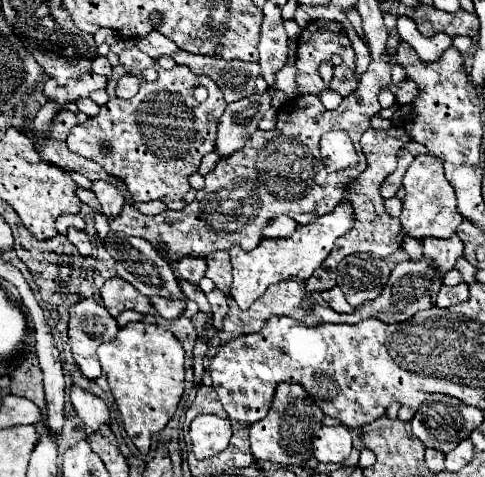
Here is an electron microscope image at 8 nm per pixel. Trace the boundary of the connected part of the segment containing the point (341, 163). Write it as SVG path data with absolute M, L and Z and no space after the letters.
M332 131L320 137L320 159L328 173L354 167L358 163L358 153L346 135L346 131Z

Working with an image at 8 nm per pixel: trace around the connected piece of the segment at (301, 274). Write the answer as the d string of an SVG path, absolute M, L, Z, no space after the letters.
M342 201L332 213L322 215L316 219L316 223L310 223L310 227L298 227L292 237L288 239L266 239L260 241L260 245L254 251L240 251L238 247L232 247L230 251L230 263L232 263L232 285L230 285L230 297L238 303L240 309L248 309L272 283L280 283L284 279L296 277L300 281L308 281L308 277L322 265L322 261L330 255L334 241L342 237L346 231L350 231L354 219L352 219L352 207L348 207L346 201Z

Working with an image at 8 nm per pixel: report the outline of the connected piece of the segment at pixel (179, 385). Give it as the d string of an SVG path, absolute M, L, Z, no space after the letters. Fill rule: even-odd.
M128 323L116 337L98 347L98 359L116 399L126 435L140 453L148 453L150 439L176 413L184 393L184 349L174 333L160 325Z

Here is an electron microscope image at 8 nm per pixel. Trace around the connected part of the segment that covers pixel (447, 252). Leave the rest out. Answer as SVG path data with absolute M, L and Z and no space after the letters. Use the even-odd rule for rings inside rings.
M458 235L452 239L424 239L424 257L430 261L432 269L436 269L438 277L444 277L458 257L462 257L464 245L460 243Z

